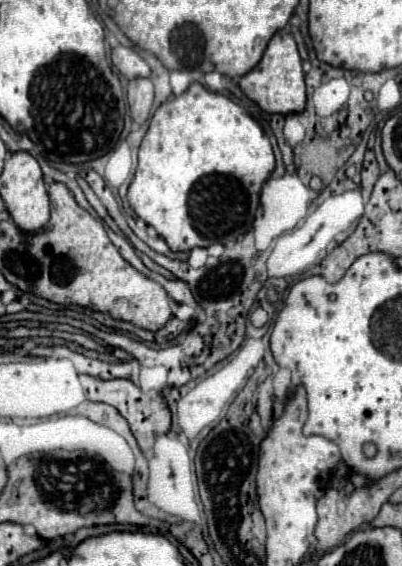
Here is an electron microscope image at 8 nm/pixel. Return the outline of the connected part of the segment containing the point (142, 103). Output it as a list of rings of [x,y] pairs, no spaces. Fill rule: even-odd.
[[[130,80],[128,82],[128,104],[134,122],[144,124],[150,116],[150,108],[154,104],[154,86],[146,80]]]

